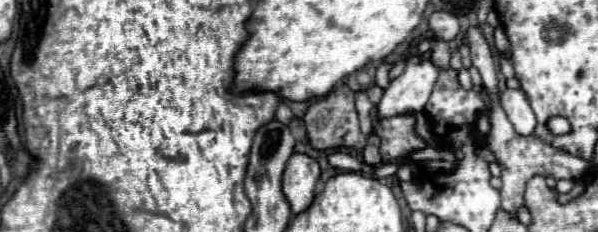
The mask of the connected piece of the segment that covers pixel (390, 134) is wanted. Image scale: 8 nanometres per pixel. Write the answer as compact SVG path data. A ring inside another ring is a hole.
M373 108L371 118L373 118L373 132L381 138L379 150L385 162L403 158L407 152L425 146L425 142L415 134L413 116L401 114L401 116L379 120L377 108Z

